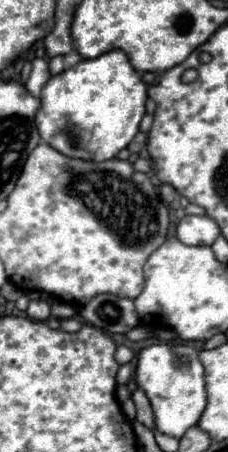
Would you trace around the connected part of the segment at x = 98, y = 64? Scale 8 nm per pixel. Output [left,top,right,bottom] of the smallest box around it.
[35,50,147,160]

